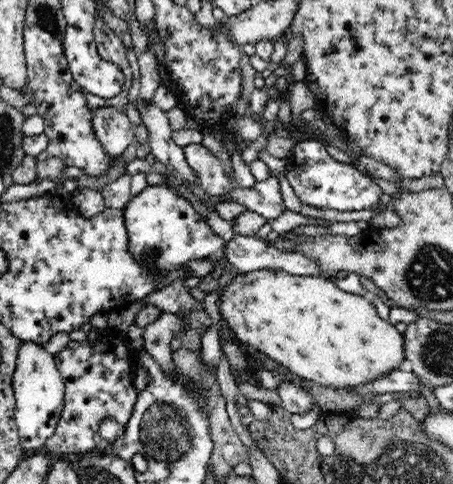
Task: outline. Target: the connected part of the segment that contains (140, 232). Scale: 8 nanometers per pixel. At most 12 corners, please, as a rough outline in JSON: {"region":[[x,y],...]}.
{"region":[[165,184],[122,209],[128,251],[170,274],[226,246]]}

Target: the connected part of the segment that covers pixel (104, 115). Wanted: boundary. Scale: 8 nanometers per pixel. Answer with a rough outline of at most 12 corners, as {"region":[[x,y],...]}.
{"region":[[94,110],[92,127],[105,152],[120,157],[135,140],[125,111]]}

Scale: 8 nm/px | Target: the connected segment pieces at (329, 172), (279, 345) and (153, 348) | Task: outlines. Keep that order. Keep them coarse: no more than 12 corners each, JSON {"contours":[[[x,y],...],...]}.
{"contours":[[[295,144],[285,176],[316,209],[381,205],[382,188],[325,144]],[[238,274],[236,342],[348,391],[402,366],[403,334],[322,275]],[[162,313],[144,326],[144,349],[166,374],[175,373],[172,338],[190,323]]]}

